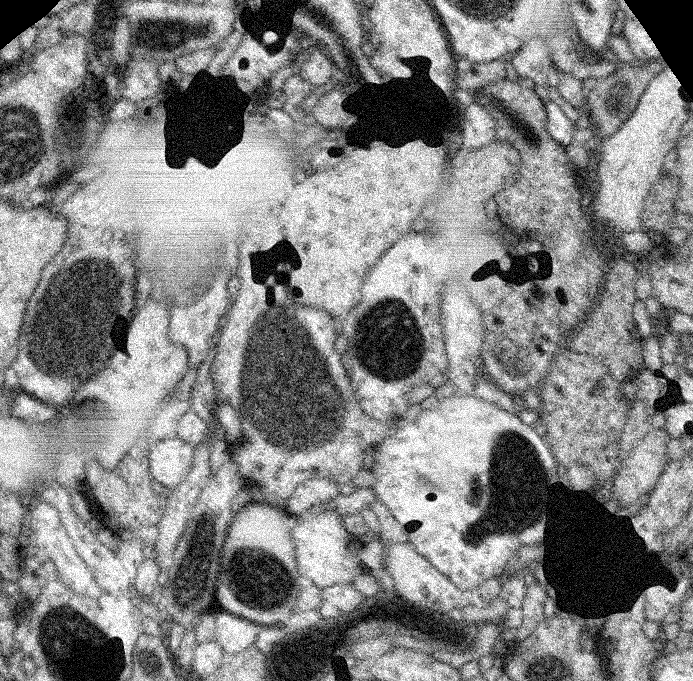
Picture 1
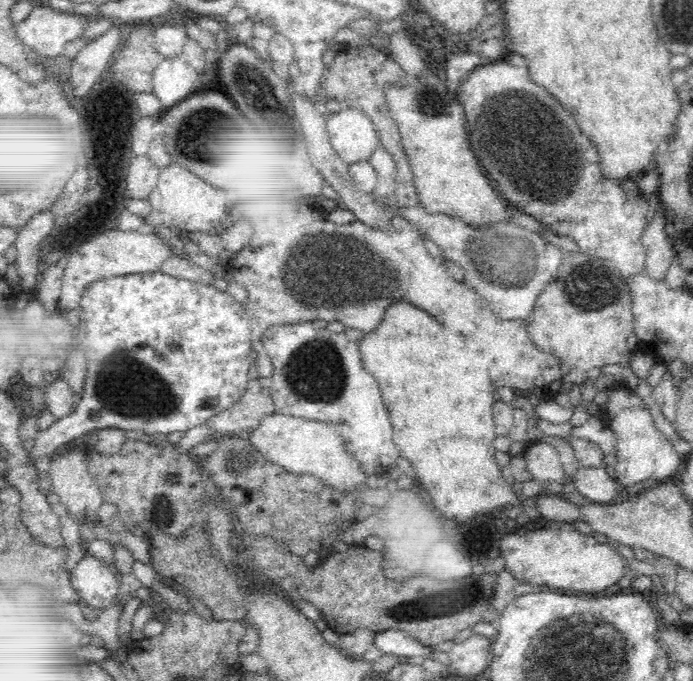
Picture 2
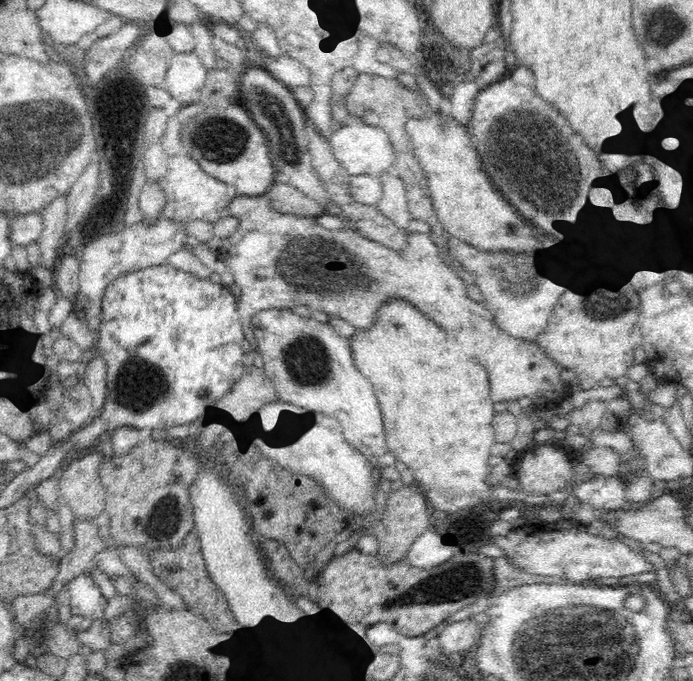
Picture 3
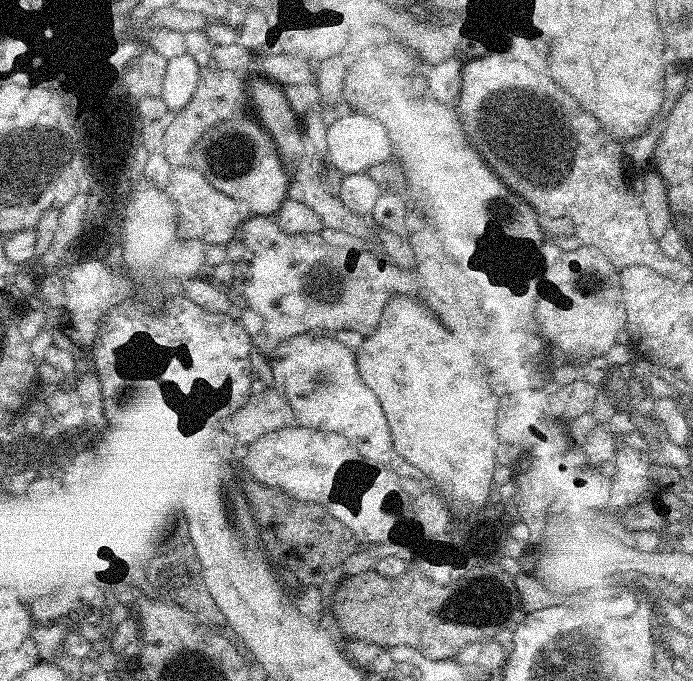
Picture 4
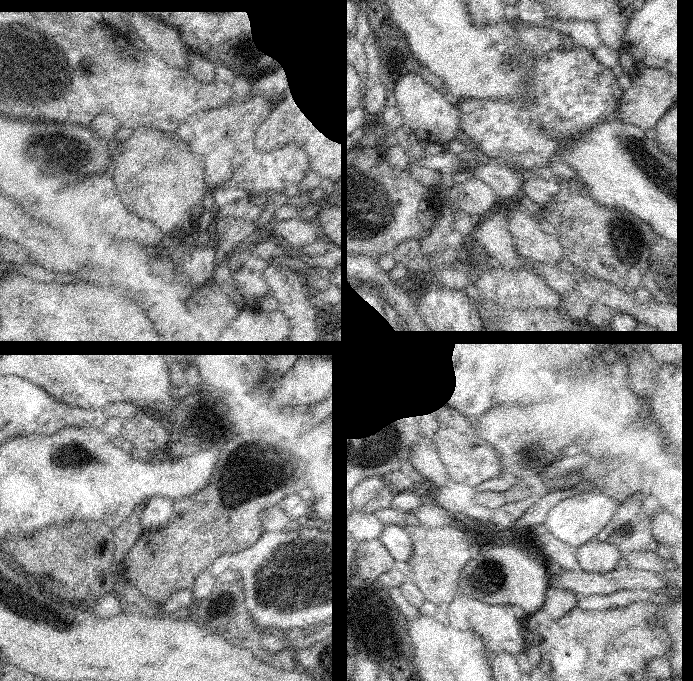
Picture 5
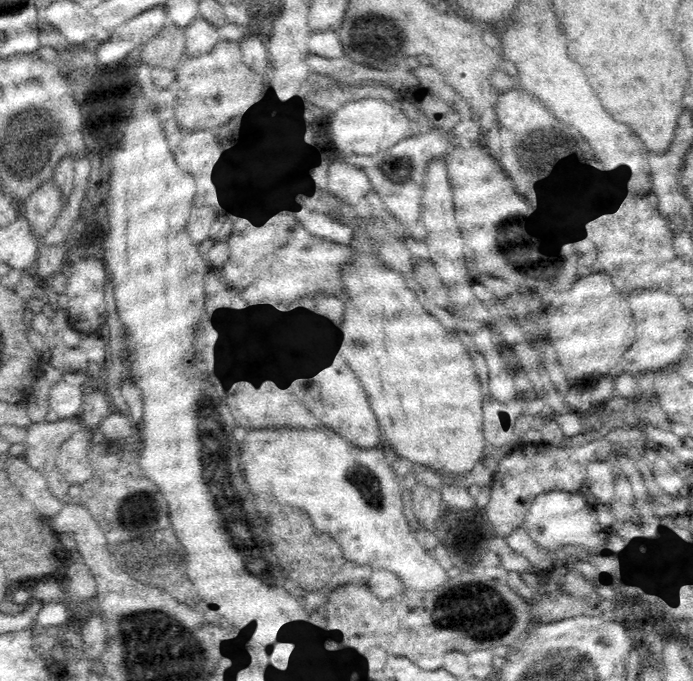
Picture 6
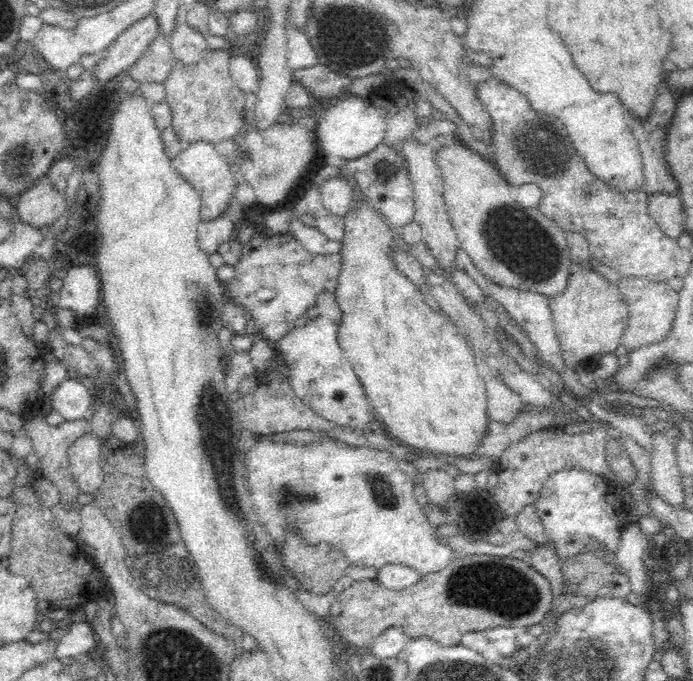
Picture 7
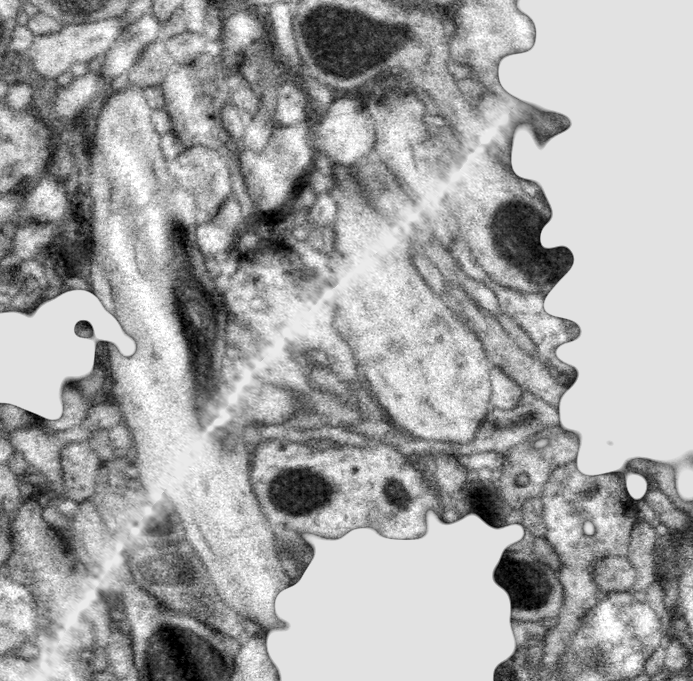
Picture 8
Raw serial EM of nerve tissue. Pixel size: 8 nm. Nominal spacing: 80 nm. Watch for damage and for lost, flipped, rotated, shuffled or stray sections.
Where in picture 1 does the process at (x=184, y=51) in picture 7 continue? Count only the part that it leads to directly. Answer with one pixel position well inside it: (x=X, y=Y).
(x=234, y=635)

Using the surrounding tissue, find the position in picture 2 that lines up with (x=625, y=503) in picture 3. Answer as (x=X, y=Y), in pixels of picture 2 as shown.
(x=618, y=503)

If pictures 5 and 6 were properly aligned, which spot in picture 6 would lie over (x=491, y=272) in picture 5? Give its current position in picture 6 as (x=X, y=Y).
(x=20, y=459)

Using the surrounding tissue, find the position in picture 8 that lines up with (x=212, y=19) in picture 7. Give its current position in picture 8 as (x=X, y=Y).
(x=206, y=26)

